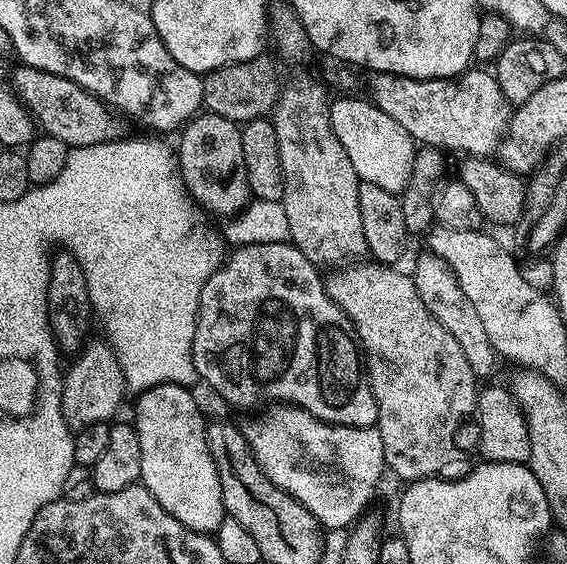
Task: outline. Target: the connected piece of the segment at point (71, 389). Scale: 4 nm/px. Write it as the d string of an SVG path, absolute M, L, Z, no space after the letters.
M89 341L71 359L72 367L67 367L63 375L64 387L62 388L62 406L64 415L69 423L77 427L89 426L95 422L108 422L120 410L126 395L124 372L118 356L112 351L107 341Z

